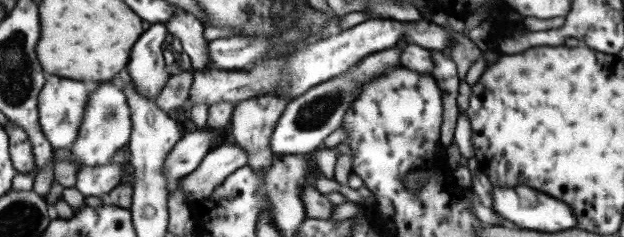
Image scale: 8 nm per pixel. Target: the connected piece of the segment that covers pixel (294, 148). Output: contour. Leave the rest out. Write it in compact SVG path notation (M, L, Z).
M398 40L390 48L367 54L353 69L307 88L306 92L288 102L272 129L268 141L270 152L274 155L303 155L320 147L322 140L341 126L342 117L354 102L354 98L359 95L361 86L367 80L384 74L385 70L400 65L400 51L404 44L405 40Z

